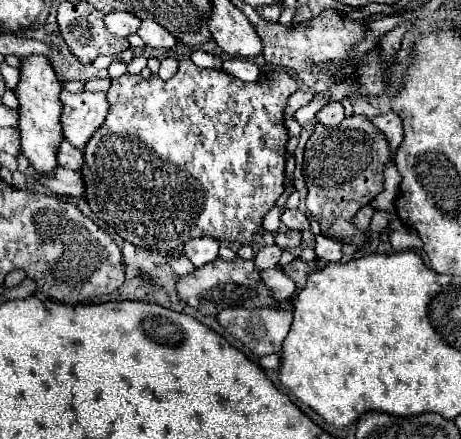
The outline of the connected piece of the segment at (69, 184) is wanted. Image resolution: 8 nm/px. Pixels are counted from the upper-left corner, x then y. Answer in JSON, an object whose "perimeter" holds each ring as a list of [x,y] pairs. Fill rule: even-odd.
{"perimeter":[[[56,168],[54,174],[50,176],[40,176],[40,182],[46,184],[52,192],[62,194],[62,196],[74,196],[78,200],[86,200],[86,188],[84,188],[84,178],[76,170],[68,168]]]}

